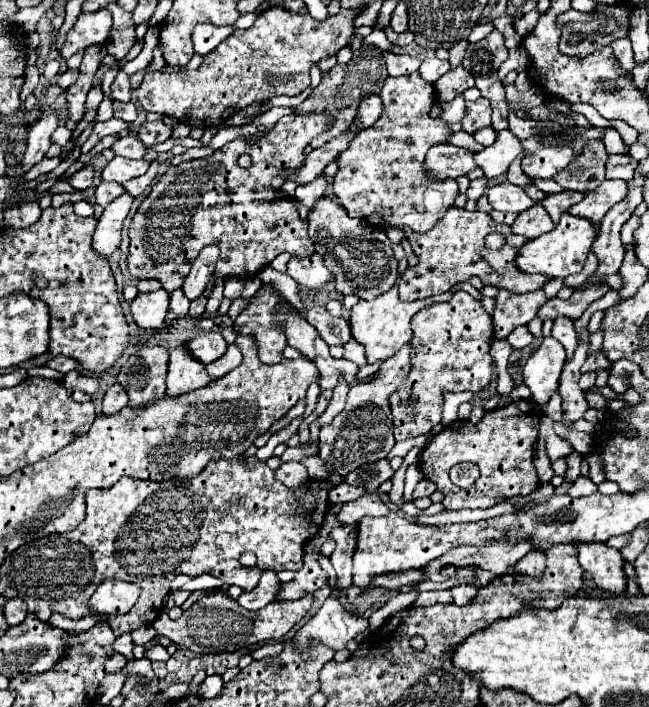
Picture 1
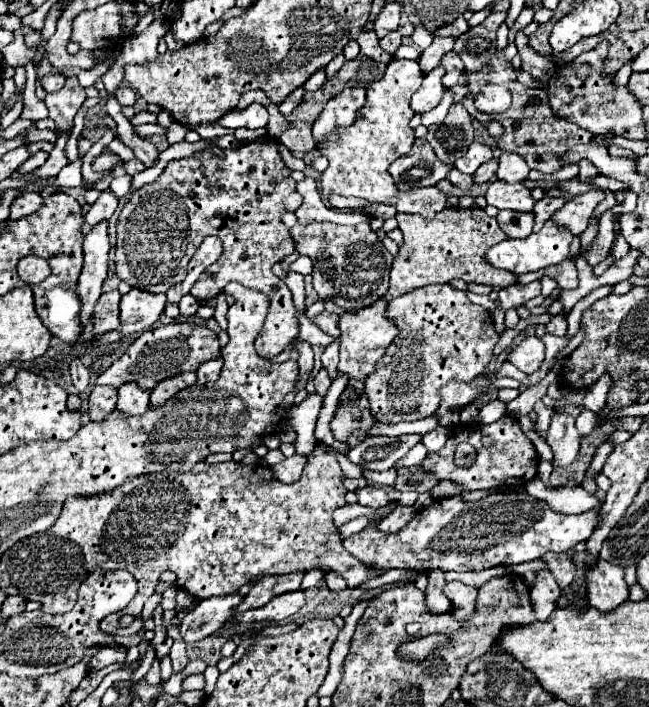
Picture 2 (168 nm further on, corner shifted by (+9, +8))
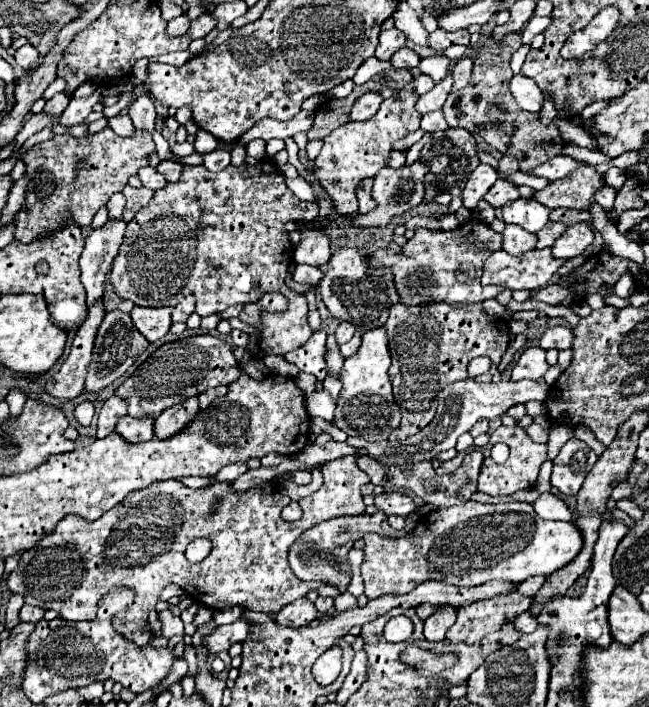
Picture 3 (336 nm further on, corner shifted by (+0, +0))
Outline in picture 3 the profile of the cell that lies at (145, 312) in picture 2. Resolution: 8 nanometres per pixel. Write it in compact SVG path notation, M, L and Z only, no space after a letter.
M134 307L130 315L132 315L132 321L134 321L136 329L138 329L150 343L154 343L154 341L162 339L162 337L168 333L168 329L170 329L170 325L172 325L170 313L172 313L170 307L160 307L160 309Z

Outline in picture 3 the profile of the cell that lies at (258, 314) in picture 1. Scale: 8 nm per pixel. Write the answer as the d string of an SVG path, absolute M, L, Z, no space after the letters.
M270 159L256 165L228 165L218 173L210 173L204 165L186 165L180 181L166 183L154 193L146 209L140 209L128 223L122 249L114 261L110 283L120 299L128 299L140 307L174 307L182 297L196 297L196 313L200 317L222 313L230 305L256 303L264 293L282 293L288 299L288 309L282 313L262 313L260 349L264 355L284 355L302 347L312 329L308 325L308 301L304 295L286 287L284 277L294 257L294 245L288 239L284 225L288 221L304 223L318 217L318 205L300 201L284 183L278 167Z

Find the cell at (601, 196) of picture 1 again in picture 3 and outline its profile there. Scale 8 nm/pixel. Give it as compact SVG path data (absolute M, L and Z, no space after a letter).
M578 223L566 229L566 233L552 245L552 255L556 259L572 259L584 253L584 249L592 243L594 233L588 229L586 223Z

